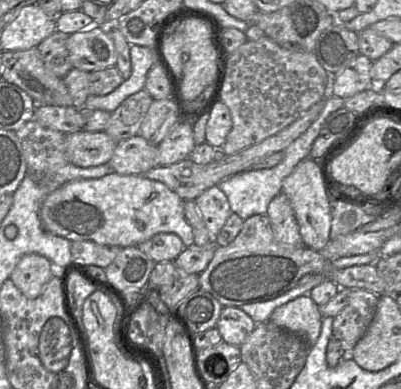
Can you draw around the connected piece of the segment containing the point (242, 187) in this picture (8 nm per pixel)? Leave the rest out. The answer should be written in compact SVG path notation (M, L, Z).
M327 94L324 108L319 116L300 137L283 151L284 156L279 164L268 169L245 170L221 181L218 186L226 195L232 212L239 215L244 221L253 215L266 214L270 202L281 192L284 179L301 161L310 157L312 145L328 116L342 107L344 107L343 98Z

